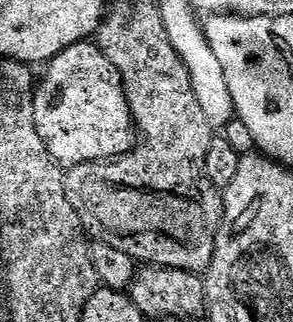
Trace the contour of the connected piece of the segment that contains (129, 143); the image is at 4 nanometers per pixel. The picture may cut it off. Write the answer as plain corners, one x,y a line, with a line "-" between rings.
93,40
81,41
60,51
51,61
45,62
44,69
46,74
40,77
34,90
34,122
40,139
44,139
44,147
54,161
63,167
83,165
89,161
121,157
134,148
134,117
122,89
122,76

